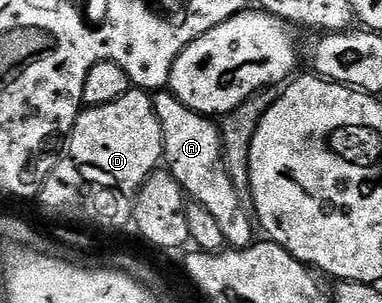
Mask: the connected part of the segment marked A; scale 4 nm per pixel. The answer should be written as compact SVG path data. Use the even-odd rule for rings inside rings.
M161 89L155 92L152 104L158 117L158 125L162 127L163 162L166 164L166 170L175 177L180 188L184 190L185 196L191 202L200 203L202 209L207 209L210 212L210 217L214 217L214 221L218 221L218 225L222 228L224 242L229 248L252 246L254 242L254 236L252 236L254 220L246 217L246 213L242 213L242 205L238 205L238 193L234 193L234 185L224 168L224 145L220 142L221 128L217 124L215 127L212 124L215 122L209 116L198 113L182 101L178 101L178 97L172 94L171 90Z

